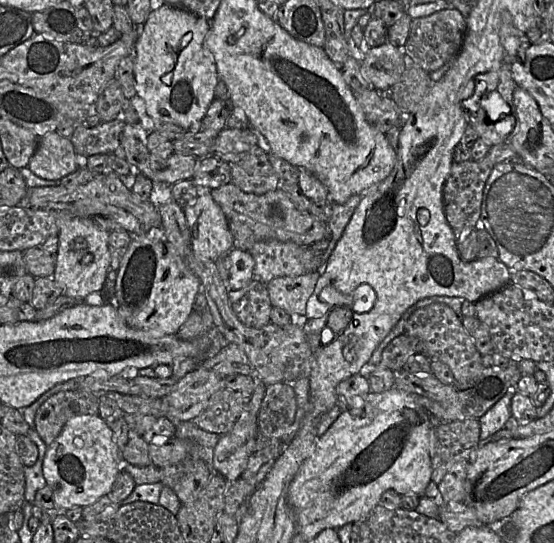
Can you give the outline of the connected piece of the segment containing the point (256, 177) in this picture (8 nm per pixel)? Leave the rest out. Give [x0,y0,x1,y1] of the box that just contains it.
[231,148,280,195]

